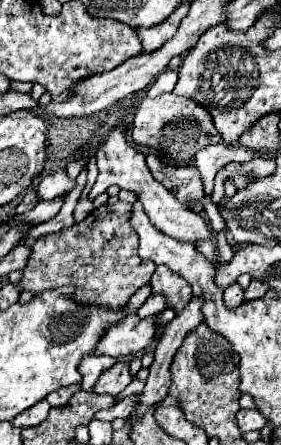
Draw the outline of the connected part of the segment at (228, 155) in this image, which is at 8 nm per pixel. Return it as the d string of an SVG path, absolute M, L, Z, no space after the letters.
M214 145L214 147L208 147L204 151L198 151L196 153L196 167L202 175L202 181L204 181L204 193L210 195L212 193L212 187L214 187L214 177L216 173L230 161L250 161L258 157L258 153L254 151L248 151L244 149L242 145Z

